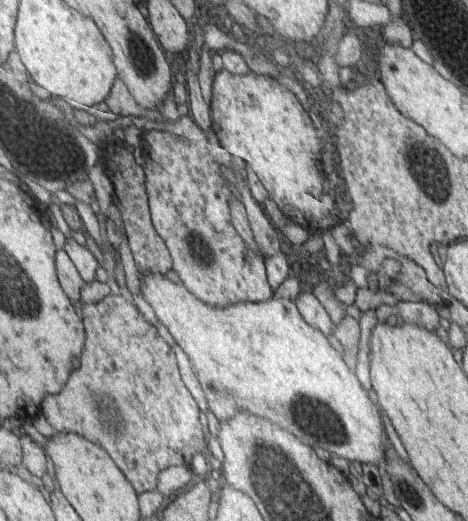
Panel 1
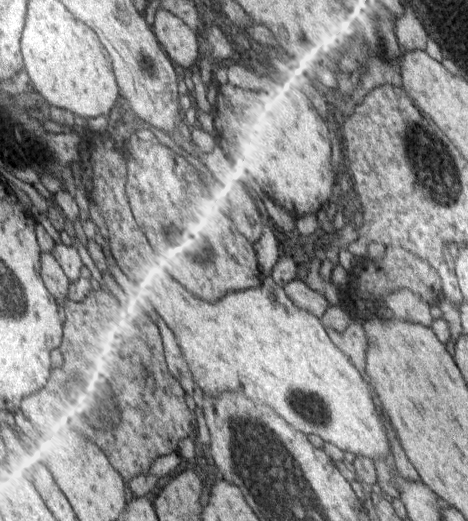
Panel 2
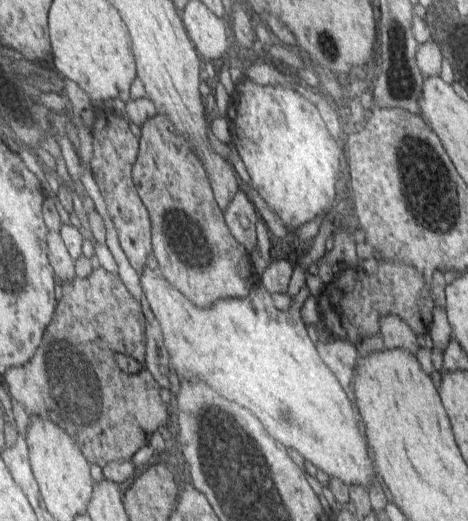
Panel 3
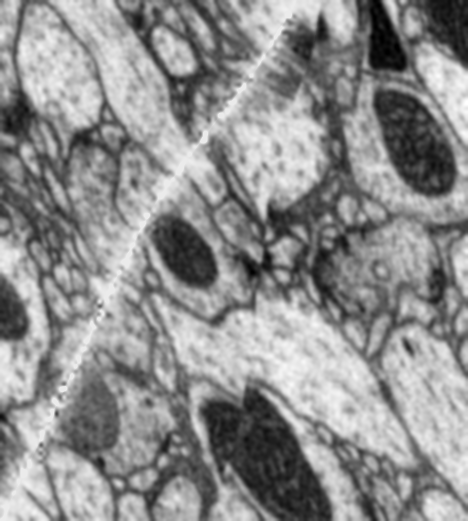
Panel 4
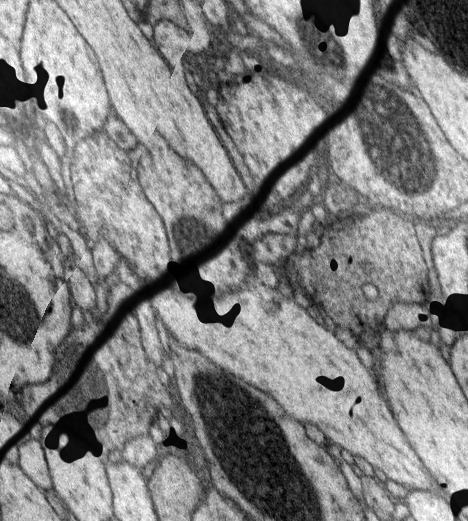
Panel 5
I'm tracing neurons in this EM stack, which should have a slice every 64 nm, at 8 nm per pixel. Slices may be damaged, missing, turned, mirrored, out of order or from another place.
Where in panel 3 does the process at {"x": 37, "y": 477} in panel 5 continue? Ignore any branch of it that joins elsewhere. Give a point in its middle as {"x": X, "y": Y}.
{"x": 17, "y": 459}

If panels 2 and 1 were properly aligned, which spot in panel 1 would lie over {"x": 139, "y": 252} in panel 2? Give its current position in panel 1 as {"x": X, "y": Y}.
{"x": 153, "y": 253}

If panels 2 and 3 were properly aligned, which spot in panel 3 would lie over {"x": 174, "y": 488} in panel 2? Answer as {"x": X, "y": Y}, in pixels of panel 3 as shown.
{"x": 145, "y": 485}

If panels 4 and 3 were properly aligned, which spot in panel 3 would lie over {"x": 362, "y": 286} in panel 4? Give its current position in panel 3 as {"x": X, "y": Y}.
{"x": 351, "y": 317}

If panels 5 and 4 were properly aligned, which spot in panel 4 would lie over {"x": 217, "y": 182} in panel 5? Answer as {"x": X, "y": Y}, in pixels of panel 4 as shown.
{"x": 195, "y": 182}

